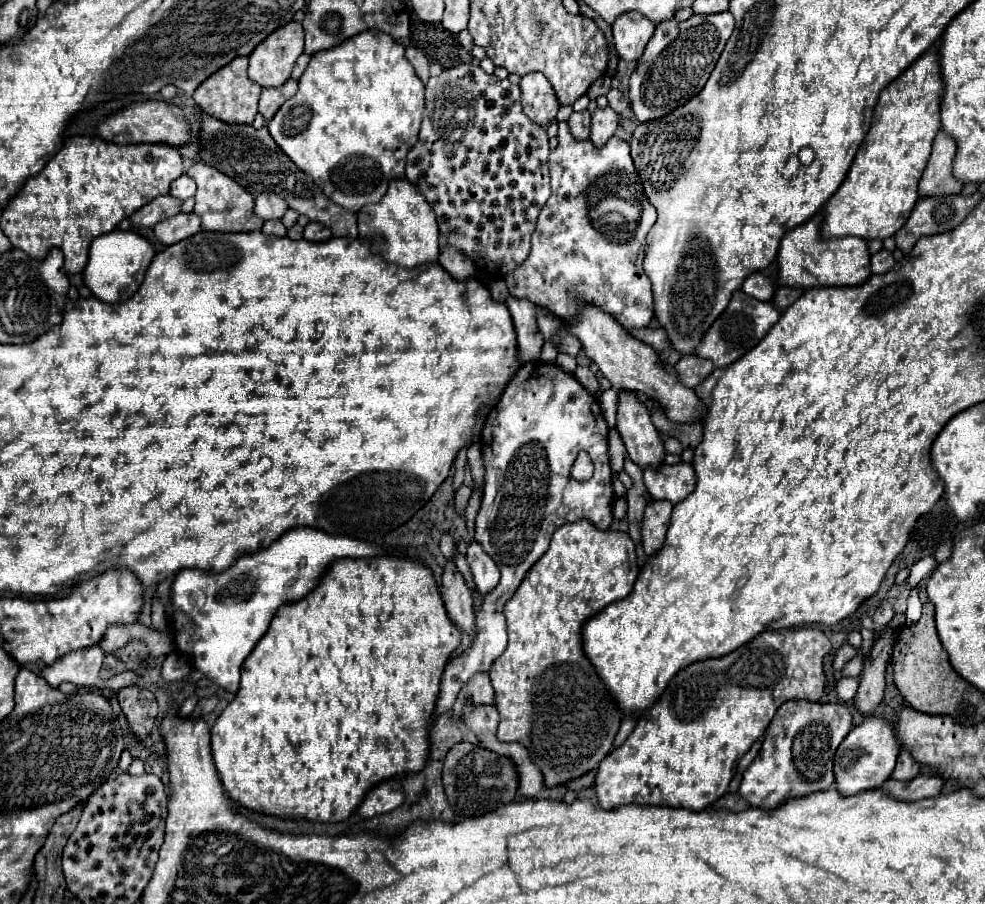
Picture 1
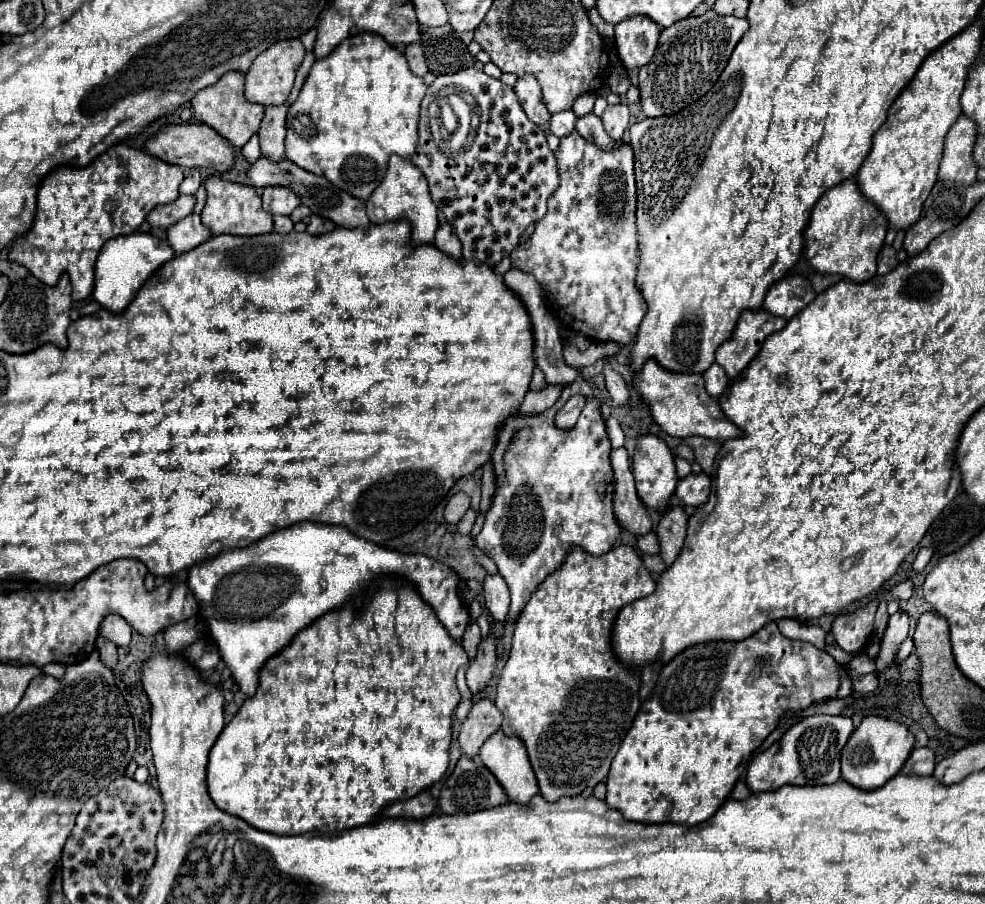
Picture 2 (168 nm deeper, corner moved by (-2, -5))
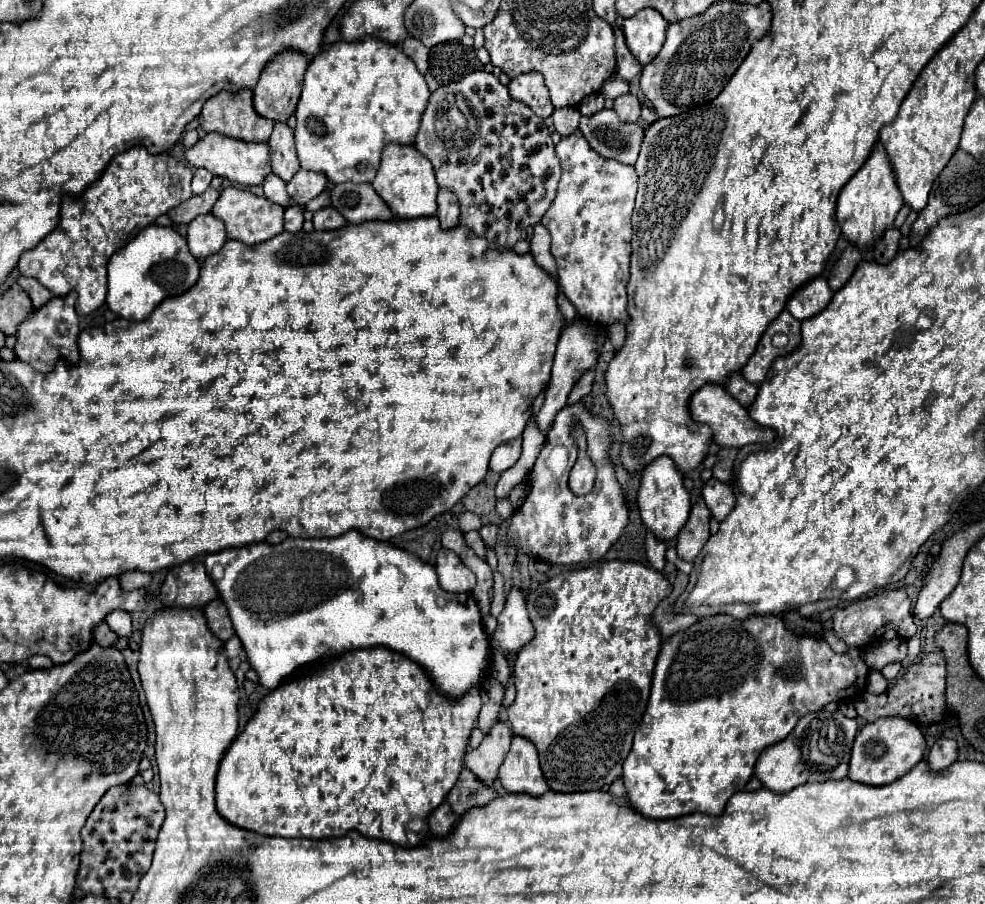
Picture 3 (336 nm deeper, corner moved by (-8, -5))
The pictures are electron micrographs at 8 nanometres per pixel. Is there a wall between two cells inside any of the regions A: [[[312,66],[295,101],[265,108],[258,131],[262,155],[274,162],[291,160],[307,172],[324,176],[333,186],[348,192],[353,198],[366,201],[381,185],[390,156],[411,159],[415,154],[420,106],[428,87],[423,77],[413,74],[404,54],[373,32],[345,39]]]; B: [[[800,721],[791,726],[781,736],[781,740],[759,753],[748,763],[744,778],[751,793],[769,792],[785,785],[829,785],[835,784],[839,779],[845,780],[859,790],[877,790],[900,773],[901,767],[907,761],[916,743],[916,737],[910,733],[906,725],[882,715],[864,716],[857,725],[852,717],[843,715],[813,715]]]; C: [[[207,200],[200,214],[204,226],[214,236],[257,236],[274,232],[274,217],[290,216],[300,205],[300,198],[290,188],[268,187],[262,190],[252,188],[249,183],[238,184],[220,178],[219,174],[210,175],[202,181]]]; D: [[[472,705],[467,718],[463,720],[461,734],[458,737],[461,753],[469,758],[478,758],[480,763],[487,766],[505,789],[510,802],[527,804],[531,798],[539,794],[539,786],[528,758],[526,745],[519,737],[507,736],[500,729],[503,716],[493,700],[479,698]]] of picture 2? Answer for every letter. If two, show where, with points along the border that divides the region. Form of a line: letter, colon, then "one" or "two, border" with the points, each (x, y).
A: two, border (290, 103), (285, 114), (286, 131), (283, 141), (286, 158)
B: two, border (856, 725), (840, 752), (840, 778)
C: two, border (260, 190), (261, 206), (273, 217)
D: two, border (500, 729), (497, 729), (480, 746), (477, 757)

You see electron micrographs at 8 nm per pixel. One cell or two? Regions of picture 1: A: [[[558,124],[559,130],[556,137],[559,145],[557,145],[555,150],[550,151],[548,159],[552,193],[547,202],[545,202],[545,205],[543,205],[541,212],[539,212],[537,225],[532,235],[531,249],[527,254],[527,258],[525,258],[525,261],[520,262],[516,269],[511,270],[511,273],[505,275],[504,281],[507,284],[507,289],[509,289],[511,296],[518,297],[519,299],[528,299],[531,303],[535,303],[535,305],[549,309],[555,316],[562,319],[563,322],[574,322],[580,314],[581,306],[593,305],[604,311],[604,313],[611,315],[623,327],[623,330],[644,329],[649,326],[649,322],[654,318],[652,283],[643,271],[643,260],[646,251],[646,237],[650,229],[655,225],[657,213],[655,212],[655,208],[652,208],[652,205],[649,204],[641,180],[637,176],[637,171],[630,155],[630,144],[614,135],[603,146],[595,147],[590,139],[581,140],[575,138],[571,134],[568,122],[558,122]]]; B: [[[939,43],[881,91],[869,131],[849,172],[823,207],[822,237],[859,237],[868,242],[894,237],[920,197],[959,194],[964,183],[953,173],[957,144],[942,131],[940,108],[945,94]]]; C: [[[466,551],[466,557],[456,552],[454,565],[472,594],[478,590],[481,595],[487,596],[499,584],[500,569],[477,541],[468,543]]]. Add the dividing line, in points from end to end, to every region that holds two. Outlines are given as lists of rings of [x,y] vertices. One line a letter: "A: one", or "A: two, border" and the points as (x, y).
A: one
B: two, border (941, 130), (934, 137), (928, 161), (918, 182), (917, 192), (920, 196)
C: two, border (466, 557), (472, 573), (477, 589)

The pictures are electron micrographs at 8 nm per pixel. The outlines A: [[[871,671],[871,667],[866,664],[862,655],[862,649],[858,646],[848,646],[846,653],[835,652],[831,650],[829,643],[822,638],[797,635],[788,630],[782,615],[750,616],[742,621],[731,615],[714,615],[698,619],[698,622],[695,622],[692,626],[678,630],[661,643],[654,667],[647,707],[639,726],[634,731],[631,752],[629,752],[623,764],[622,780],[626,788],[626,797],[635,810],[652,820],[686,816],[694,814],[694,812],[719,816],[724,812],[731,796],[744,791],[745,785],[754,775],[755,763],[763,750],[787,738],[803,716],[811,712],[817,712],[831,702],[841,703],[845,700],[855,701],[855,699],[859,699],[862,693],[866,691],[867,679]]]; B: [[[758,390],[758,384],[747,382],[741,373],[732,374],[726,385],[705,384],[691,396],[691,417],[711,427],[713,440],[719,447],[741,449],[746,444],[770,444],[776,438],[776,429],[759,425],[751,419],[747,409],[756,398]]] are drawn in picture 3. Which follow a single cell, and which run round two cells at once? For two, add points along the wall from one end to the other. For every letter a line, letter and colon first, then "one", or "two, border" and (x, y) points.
A: one
B: two, border (724, 385), (723, 387), (746, 408)

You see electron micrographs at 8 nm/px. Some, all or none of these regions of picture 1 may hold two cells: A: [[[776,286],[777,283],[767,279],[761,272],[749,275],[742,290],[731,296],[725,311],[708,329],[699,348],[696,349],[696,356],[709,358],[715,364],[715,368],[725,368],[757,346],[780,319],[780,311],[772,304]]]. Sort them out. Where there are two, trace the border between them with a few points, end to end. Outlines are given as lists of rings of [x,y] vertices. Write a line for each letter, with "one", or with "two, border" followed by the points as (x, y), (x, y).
A: two, border (742, 289), (758, 300), (771, 302)

